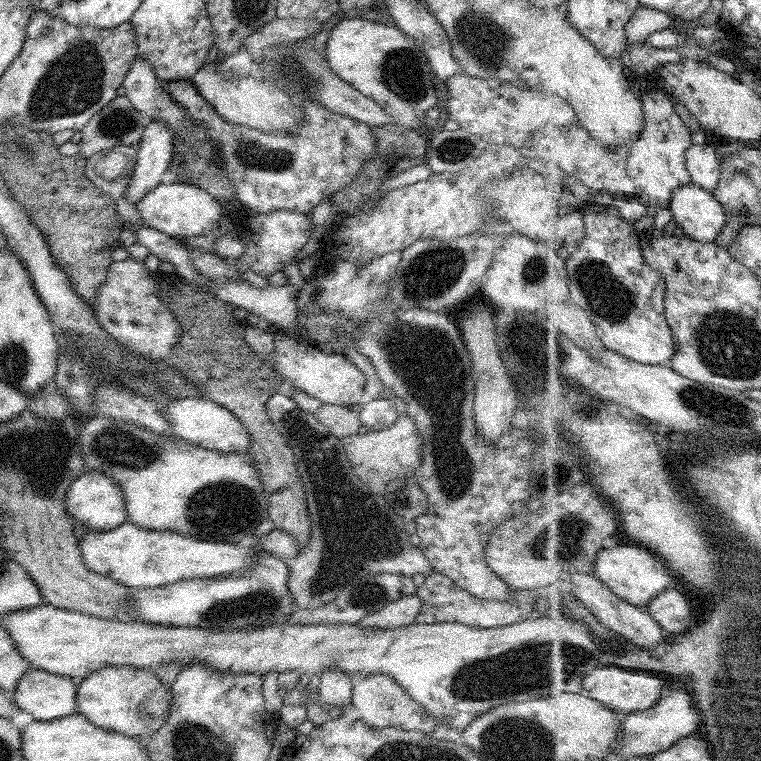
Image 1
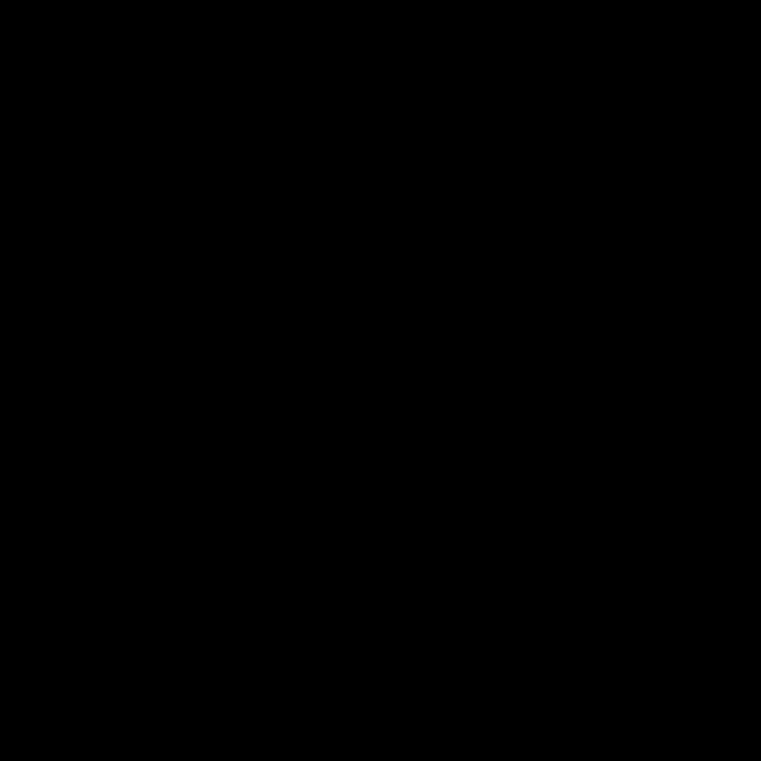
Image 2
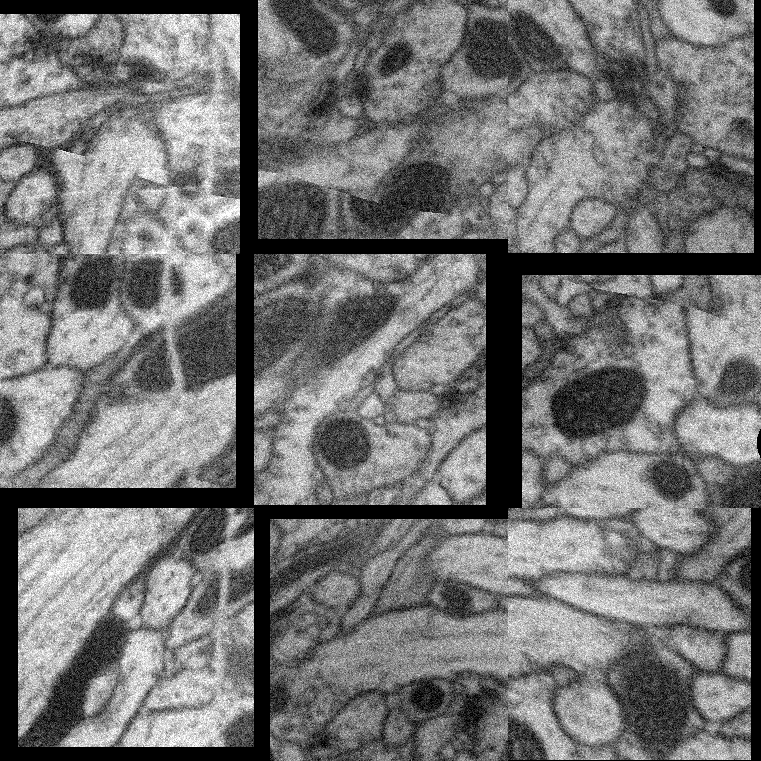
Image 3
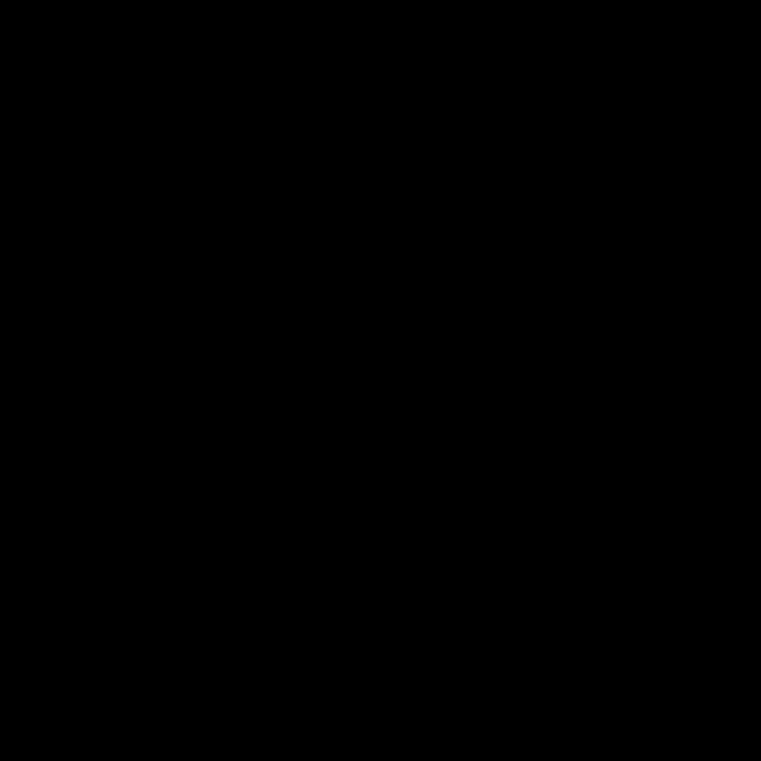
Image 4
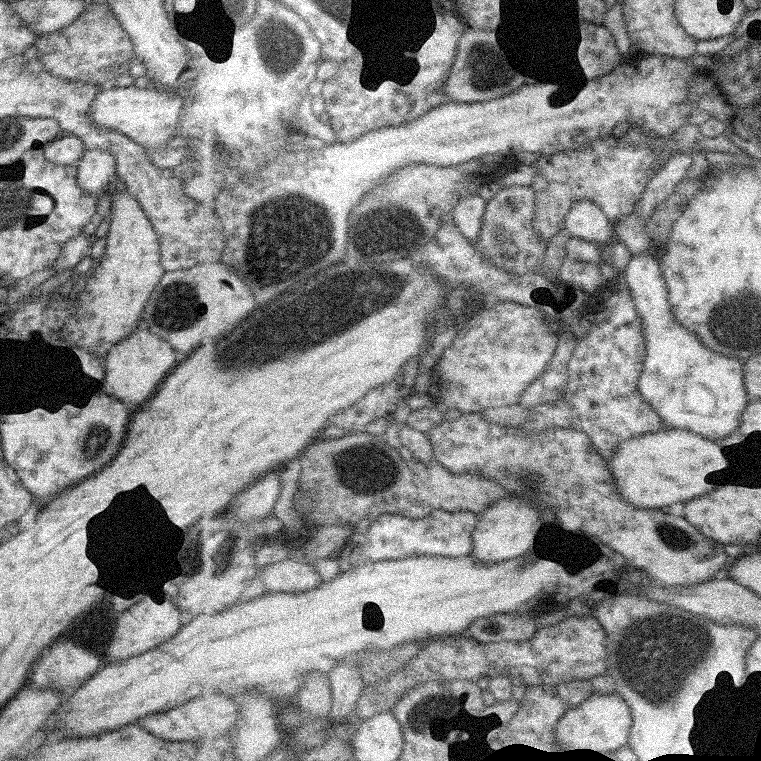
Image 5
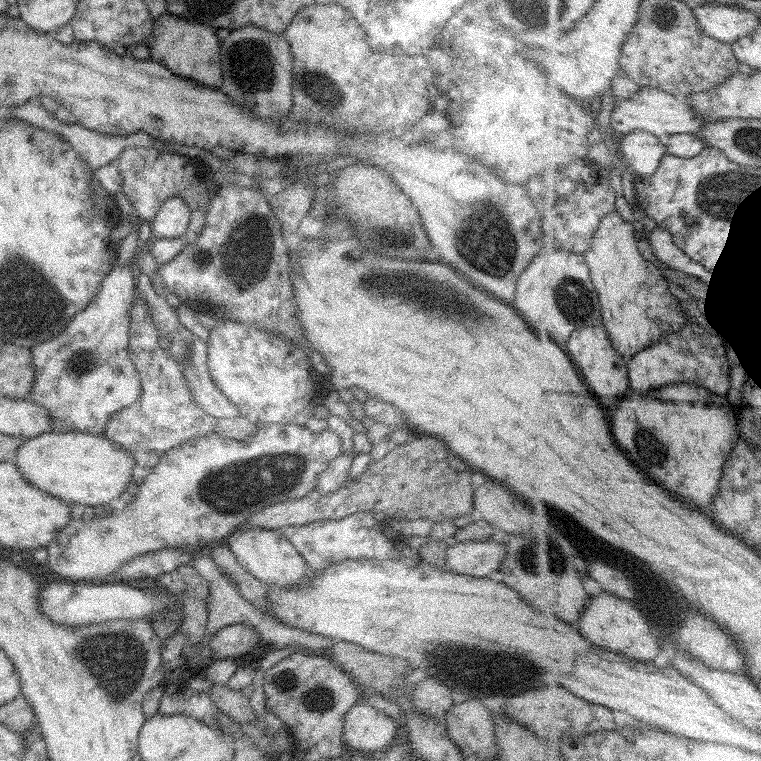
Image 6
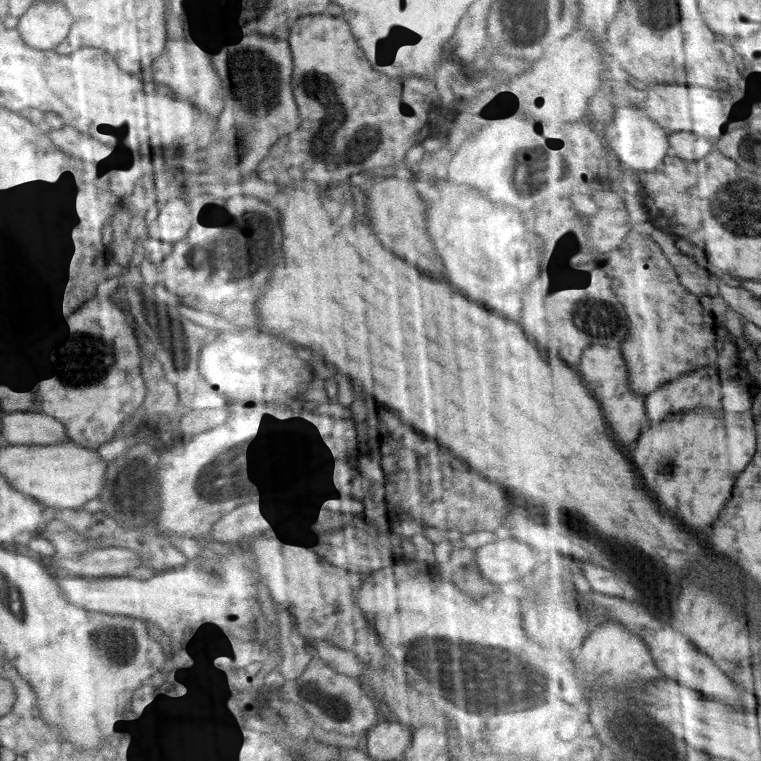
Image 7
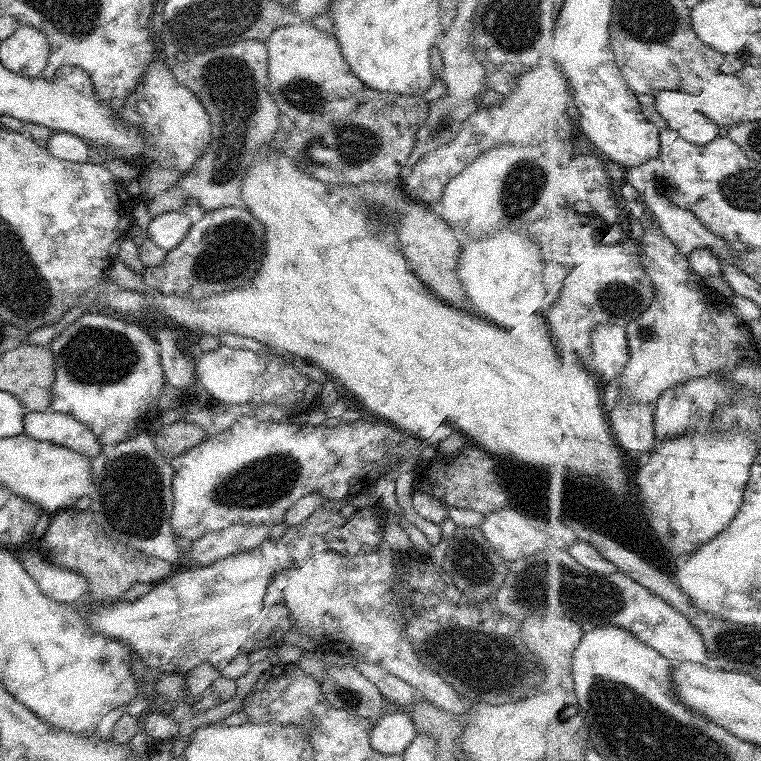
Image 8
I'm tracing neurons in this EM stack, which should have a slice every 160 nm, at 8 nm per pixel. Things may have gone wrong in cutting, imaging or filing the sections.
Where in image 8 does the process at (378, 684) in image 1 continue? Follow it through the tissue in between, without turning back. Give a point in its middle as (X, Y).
(391, 733)

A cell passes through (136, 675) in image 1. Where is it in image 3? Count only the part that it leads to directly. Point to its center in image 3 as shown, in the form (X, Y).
(590, 714)

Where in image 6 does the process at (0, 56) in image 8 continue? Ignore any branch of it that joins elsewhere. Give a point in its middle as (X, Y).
(46, 7)

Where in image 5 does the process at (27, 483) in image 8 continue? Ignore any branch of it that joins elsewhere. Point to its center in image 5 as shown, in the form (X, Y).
(669, 467)

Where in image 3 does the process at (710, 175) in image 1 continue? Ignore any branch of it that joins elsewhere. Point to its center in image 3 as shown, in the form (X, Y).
(11, 165)

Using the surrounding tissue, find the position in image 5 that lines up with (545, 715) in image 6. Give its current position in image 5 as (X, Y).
(215, 728)

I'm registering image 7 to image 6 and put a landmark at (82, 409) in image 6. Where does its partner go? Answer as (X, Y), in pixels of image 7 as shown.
(76, 415)

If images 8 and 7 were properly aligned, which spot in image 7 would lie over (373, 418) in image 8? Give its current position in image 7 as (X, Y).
(377, 408)

